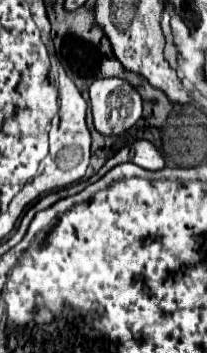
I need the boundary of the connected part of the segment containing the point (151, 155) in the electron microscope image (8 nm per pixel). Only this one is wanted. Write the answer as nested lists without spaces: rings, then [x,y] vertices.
[[[137,140],[135,142],[135,156],[133,156],[133,164],[147,168],[147,170],[159,170],[165,166],[165,160],[161,156],[161,152],[155,148],[153,142],[149,140]]]

